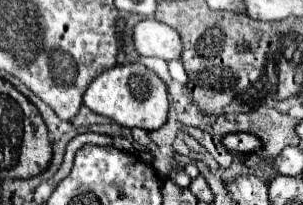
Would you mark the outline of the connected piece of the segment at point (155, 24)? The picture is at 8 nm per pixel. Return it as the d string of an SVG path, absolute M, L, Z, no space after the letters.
M149 17L135 25L133 29L135 51L143 57L161 57L165 61L179 59L181 39L175 29Z

